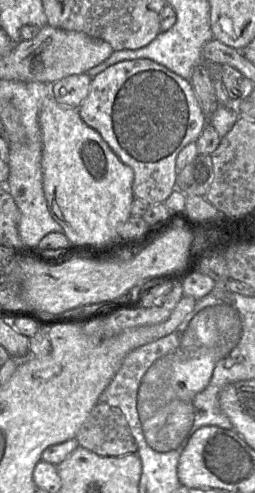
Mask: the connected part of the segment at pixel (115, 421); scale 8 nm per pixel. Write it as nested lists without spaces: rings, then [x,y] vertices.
[[[97,403],[80,427],[76,439],[80,446],[100,456],[123,456],[137,453],[138,445],[126,417],[118,407]]]

